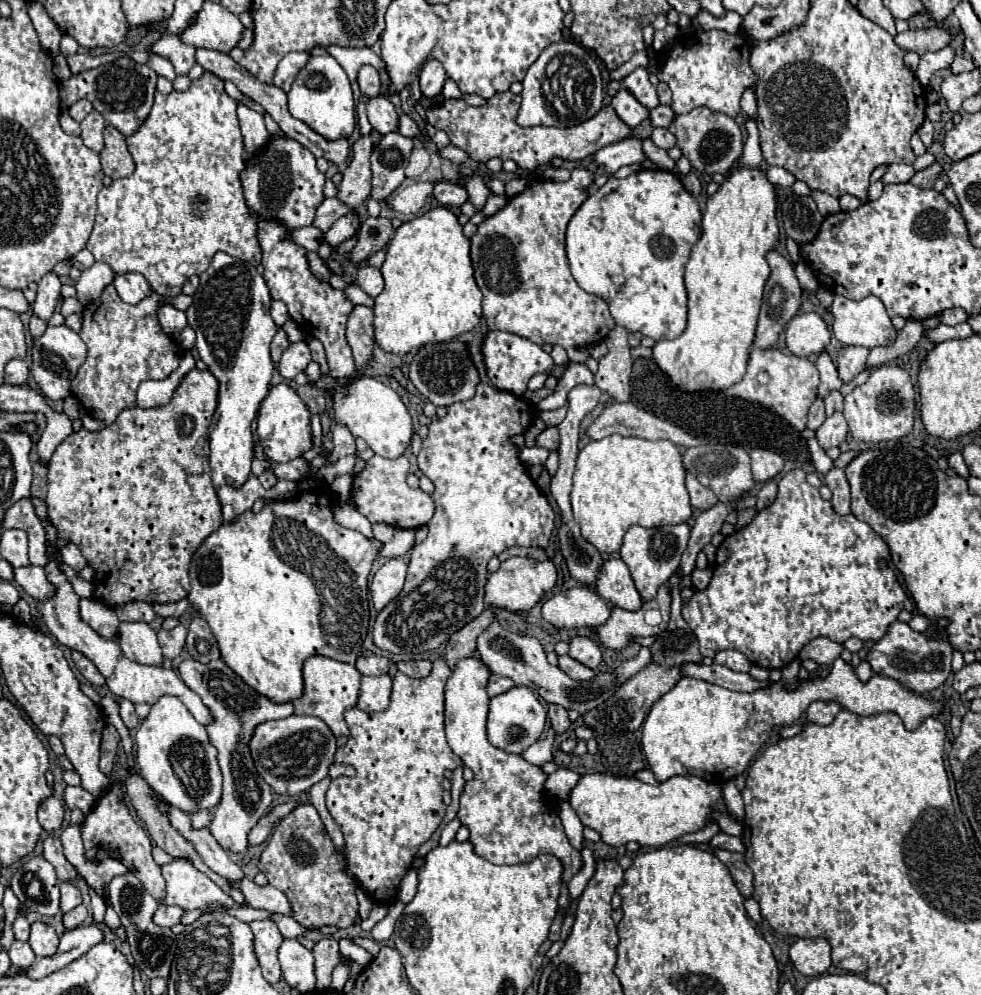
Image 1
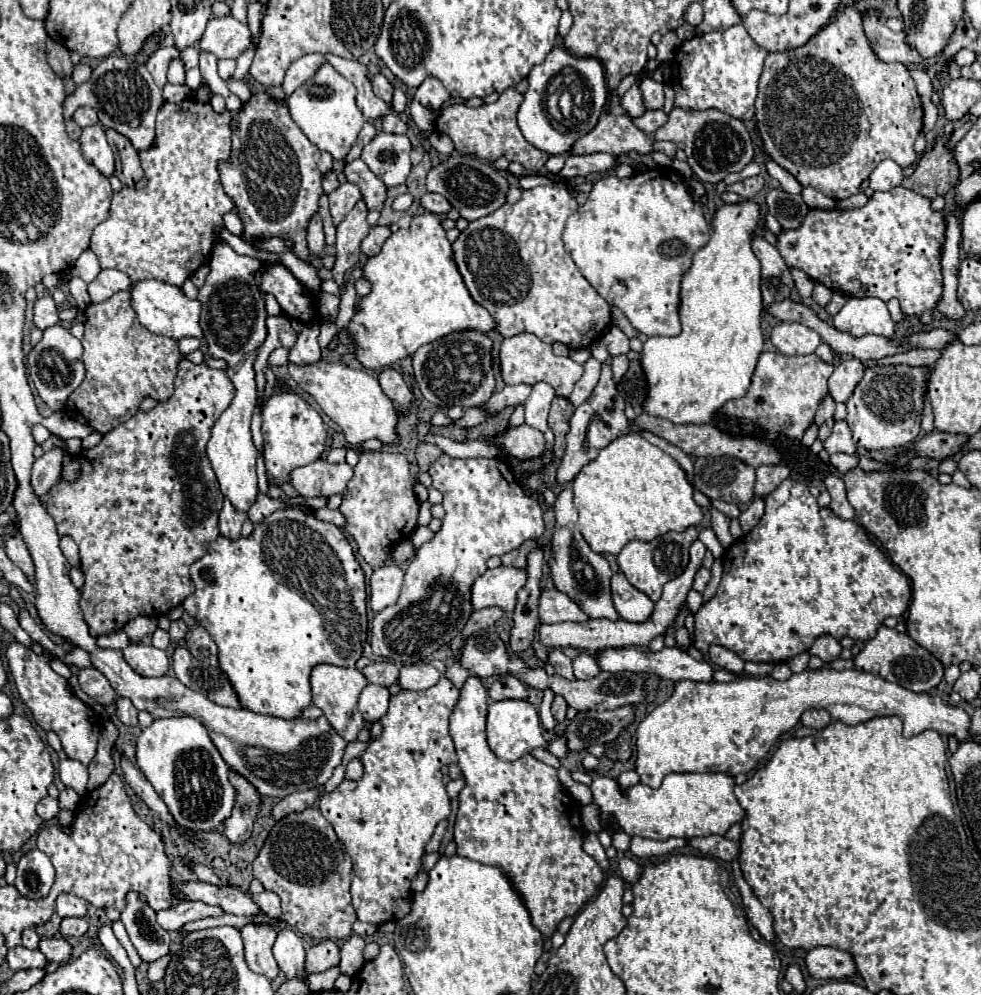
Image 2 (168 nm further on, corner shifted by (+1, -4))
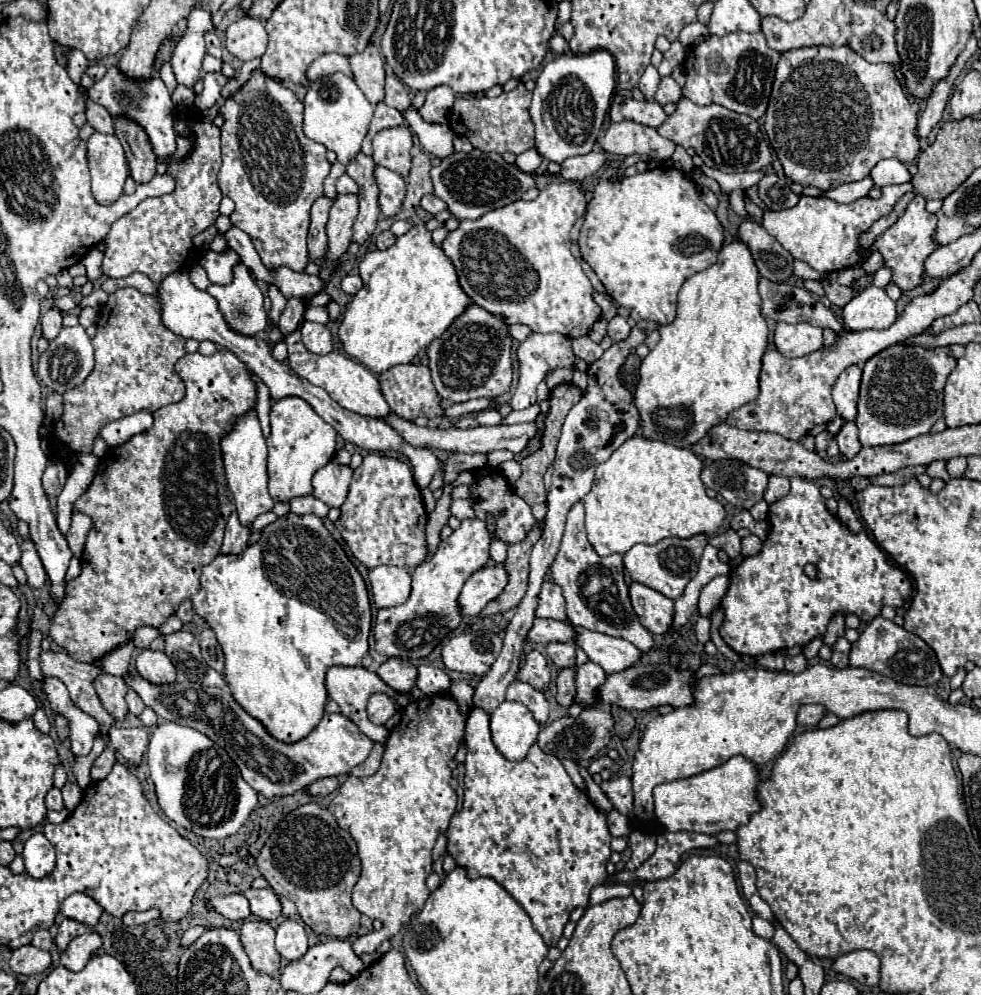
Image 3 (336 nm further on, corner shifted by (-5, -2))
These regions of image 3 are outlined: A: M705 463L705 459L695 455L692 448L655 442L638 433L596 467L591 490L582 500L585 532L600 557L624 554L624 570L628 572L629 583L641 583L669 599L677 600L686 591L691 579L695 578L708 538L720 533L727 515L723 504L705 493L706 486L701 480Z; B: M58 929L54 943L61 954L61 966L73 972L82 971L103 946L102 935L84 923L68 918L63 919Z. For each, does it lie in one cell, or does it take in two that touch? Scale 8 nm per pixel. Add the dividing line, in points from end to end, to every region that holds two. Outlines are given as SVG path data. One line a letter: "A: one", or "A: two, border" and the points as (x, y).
A: two, border (707, 538), (701, 533), (688, 538), (671, 536), (653, 544), (638, 542), (623, 553)
B: two, border (92, 931), (79, 934), (60, 953)

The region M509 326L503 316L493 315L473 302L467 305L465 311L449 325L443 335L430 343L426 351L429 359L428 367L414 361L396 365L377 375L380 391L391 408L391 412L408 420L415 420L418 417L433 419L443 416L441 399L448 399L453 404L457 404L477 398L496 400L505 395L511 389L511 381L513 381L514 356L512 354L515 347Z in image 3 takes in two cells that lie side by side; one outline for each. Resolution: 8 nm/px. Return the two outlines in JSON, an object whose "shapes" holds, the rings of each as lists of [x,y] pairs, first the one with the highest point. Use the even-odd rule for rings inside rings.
{"shapes":[[[[472,302],[449,325],[441,337],[430,343],[426,351],[429,359],[428,367],[431,370],[435,390],[442,399],[448,399],[453,404],[477,398],[496,400],[511,389],[514,357],[512,354],[515,346],[513,345],[514,337],[509,332],[509,326],[503,316],[493,315]]],[[[414,361],[391,367],[388,371],[378,374],[377,376],[383,398],[387,401],[391,412],[396,413],[399,417],[415,420],[418,417],[433,419],[443,416],[443,410],[440,405],[442,398],[435,390],[435,384],[433,384],[429,367]]]]}

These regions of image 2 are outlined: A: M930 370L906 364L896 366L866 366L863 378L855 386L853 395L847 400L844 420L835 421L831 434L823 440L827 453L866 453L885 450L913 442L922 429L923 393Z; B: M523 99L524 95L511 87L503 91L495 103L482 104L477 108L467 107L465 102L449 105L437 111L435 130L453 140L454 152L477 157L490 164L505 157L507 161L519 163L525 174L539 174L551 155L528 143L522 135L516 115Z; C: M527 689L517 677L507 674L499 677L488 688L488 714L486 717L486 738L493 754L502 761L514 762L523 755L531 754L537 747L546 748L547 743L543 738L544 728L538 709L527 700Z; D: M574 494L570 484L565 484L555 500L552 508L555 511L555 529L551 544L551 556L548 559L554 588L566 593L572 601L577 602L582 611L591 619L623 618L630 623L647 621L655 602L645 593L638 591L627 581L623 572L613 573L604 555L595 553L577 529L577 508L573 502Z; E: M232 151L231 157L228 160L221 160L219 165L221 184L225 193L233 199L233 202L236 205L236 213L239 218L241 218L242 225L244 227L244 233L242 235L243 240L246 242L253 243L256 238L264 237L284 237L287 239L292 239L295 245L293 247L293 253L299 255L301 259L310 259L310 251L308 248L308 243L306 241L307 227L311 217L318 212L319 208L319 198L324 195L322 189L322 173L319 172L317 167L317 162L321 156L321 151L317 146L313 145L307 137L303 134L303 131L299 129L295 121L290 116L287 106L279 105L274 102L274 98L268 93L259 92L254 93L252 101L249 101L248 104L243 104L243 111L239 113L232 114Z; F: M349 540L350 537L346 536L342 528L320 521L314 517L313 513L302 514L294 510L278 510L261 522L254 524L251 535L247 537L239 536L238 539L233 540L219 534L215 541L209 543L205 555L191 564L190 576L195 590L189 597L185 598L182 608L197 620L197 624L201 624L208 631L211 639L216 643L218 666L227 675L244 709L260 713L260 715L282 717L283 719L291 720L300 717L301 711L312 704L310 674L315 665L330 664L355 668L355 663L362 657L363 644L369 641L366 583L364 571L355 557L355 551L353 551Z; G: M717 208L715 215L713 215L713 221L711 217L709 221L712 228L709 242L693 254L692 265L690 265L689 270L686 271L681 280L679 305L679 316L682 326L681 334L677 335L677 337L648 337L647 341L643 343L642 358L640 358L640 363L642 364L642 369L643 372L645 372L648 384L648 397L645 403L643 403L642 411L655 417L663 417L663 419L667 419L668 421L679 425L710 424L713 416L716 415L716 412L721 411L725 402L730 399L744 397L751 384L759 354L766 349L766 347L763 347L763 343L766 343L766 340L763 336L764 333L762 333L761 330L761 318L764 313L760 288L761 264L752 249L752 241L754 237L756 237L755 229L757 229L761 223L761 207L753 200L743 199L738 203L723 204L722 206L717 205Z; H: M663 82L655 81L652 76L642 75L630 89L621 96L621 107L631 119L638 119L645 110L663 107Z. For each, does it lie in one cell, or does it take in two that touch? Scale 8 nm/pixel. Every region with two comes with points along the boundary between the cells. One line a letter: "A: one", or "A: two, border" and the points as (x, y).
A: two, border (844, 419), (851, 435), (857, 451)
B: one
C: two, border (526, 699), (506, 698), (490, 701)
D: two, border (613, 573), (609, 579), (609, 596), (612, 600), (613, 608), (620, 617)
E: one
F: one
G: one
H: two, border (642, 76), (638, 83), (638, 89), (646, 109)

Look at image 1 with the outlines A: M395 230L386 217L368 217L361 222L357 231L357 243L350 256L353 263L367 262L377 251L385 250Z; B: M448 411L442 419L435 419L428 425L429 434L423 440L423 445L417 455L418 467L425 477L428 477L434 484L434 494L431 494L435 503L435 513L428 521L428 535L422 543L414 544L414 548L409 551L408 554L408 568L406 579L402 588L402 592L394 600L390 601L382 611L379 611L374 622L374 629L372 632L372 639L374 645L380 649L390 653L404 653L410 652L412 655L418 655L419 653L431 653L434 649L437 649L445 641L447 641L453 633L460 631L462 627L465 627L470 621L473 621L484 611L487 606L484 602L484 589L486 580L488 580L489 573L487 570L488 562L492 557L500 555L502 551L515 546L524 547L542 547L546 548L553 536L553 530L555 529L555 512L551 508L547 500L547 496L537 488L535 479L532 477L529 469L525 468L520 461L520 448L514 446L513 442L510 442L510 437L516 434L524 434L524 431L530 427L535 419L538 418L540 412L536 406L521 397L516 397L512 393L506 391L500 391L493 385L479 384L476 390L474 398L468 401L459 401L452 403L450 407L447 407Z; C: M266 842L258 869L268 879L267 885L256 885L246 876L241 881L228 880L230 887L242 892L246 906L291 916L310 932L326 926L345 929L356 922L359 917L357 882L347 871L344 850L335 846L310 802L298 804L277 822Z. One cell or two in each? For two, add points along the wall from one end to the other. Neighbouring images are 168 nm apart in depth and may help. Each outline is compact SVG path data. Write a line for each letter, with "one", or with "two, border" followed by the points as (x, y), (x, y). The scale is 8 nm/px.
A: one
B: one
C: two, border (268, 884), (275, 886), (285, 895), (289, 902), (291, 916)

